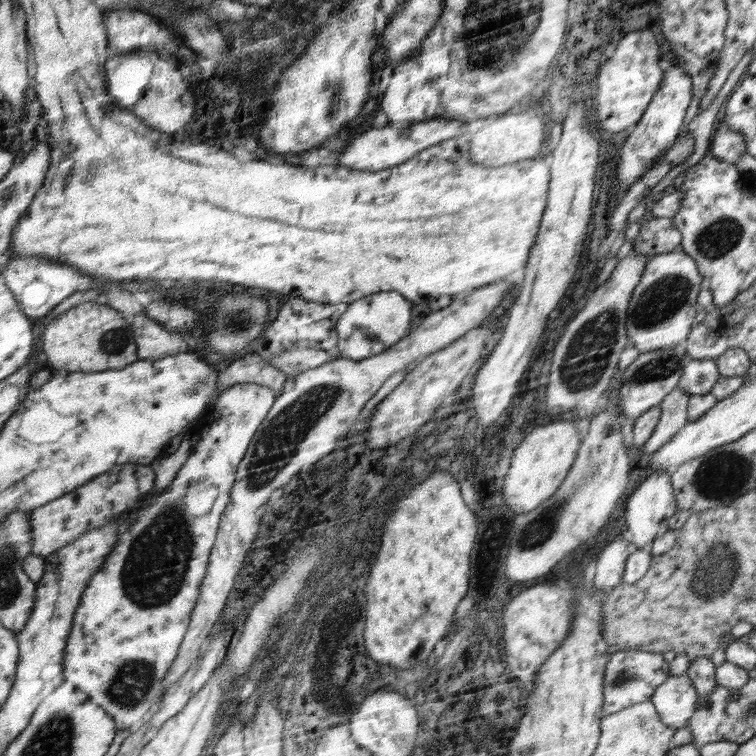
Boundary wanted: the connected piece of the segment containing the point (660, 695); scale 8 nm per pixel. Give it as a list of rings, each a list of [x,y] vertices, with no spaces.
[[[686,673],[672,675],[651,697],[659,717],[675,731],[687,725],[697,711],[698,700],[699,694]]]

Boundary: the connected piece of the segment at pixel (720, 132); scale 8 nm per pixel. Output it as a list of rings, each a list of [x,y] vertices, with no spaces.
[[[721,124],[711,138],[708,153],[720,162],[733,164],[747,153],[747,140],[740,131]]]

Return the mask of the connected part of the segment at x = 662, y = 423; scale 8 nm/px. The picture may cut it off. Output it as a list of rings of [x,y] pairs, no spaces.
[[[678,388],[664,398],[664,402],[660,404],[661,416],[656,429],[642,446],[645,453],[660,451],[690,421],[687,418],[688,398],[688,394]]]

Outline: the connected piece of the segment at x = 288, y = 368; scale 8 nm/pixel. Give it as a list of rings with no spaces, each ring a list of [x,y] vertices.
[[[305,346],[304,348],[297,348],[296,350],[285,350],[268,361],[270,361],[275,368],[292,376],[322,366],[326,364],[326,361],[330,362],[334,359],[334,354],[330,354],[329,351],[312,349]]]

